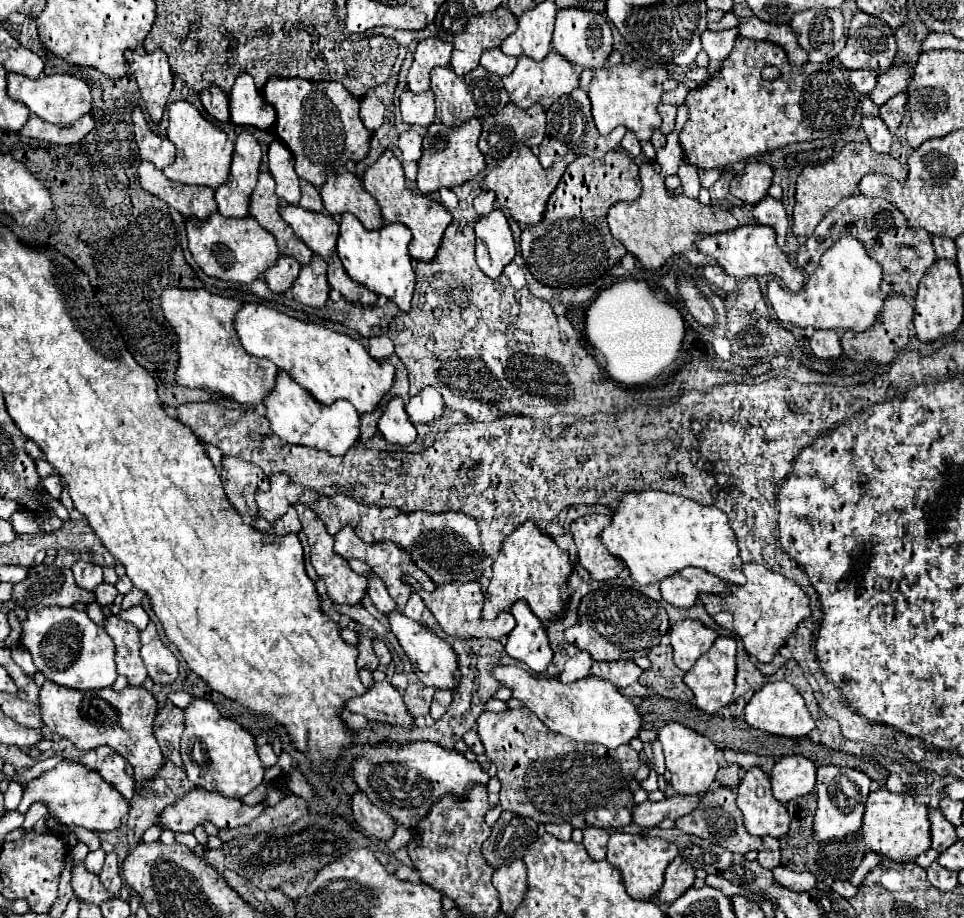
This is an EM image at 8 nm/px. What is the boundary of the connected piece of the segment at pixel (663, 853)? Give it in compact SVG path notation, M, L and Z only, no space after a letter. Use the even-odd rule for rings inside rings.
M614 832L608 840L608 856L606 860L616 868L622 876L622 882L626 886L626 892L634 900L652 900L662 884L664 884L664 870L666 866L678 856L678 846L672 842L666 842L662 838L644 838L640 834L624 834Z

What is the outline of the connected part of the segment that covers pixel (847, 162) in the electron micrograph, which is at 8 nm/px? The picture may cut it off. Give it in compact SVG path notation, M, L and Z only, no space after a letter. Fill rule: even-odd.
M848 142L832 160L818 166L804 166L798 180L796 180L796 204L794 204L794 224L792 234L800 238L808 238L814 234L814 228L820 224L820 220L830 212L840 200L854 196L858 192L858 182L864 174L876 172L876 174L888 174L898 182L904 182L908 172L902 168L902 164L892 158L878 154L870 148L868 142Z

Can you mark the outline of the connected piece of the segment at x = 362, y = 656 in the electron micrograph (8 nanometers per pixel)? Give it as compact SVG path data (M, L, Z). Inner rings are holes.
M360 636L360 644L358 644L358 668L364 668L364 670L370 670L374 672L378 668L378 658L372 650L372 640L366 638L366 636Z

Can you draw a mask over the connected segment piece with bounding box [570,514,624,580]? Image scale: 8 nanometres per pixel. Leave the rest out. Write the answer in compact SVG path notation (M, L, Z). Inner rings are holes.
M588 514L570 524L570 532L580 554L580 564L590 572L592 580L616 578L624 568L624 562L610 554L600 542L600 530L604 530L608 522L610 516L606 514Z

